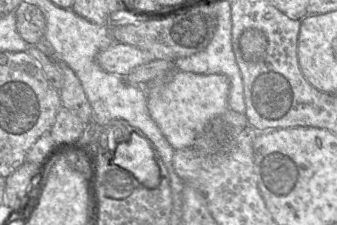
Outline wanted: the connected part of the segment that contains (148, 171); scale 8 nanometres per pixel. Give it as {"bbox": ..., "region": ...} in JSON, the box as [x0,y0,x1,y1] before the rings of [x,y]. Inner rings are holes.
{"bbox":[114,132,161,189],"region":[[[131,132],[126,141],[117,145],[114,154],[114,163],[129,171],[148,189],[158,187],[161,181],[153,147],[155,146],[142,133]]]}

